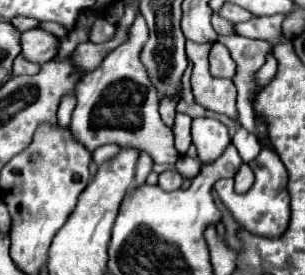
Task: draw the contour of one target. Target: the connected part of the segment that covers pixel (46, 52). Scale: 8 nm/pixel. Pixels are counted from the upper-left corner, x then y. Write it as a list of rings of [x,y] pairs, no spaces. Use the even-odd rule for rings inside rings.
[[[34,28],[34,30],[26,30],[20,36],[20,46],[22,46],[22,56],[28,62],[34,64],[46,64],[48,60],[52,60],[52,56],[58,50],[58,40],[54,36],[50,36],[48,32]],[[40,34],[40,36],[38,36]]]

